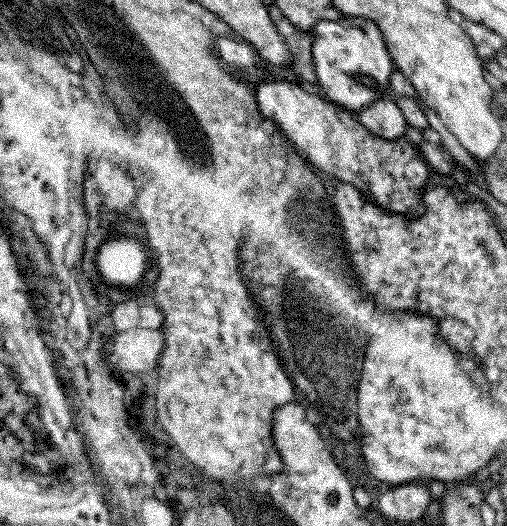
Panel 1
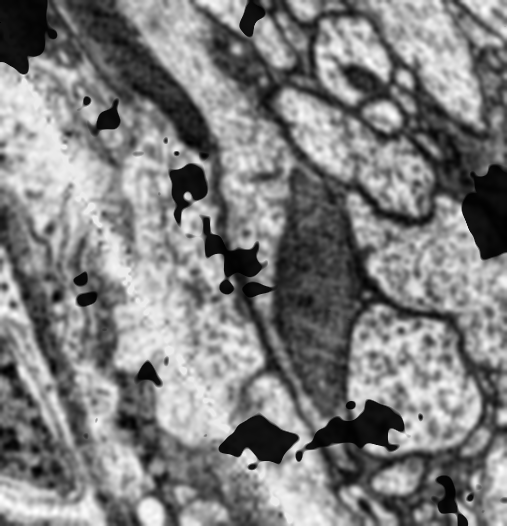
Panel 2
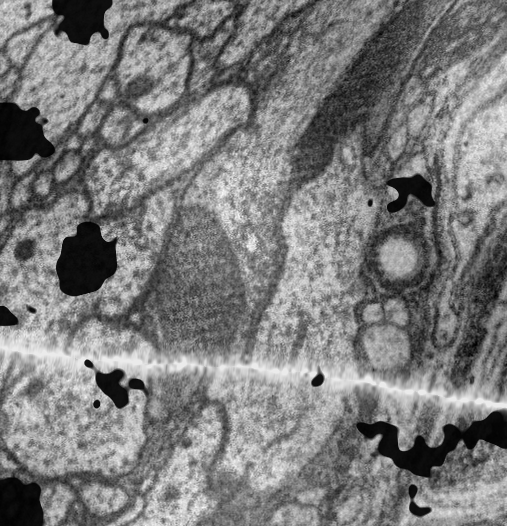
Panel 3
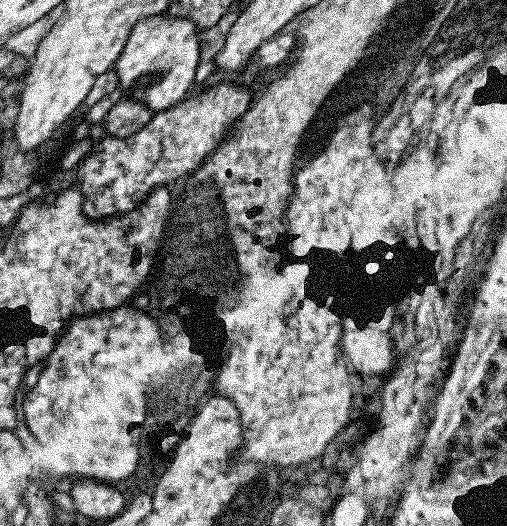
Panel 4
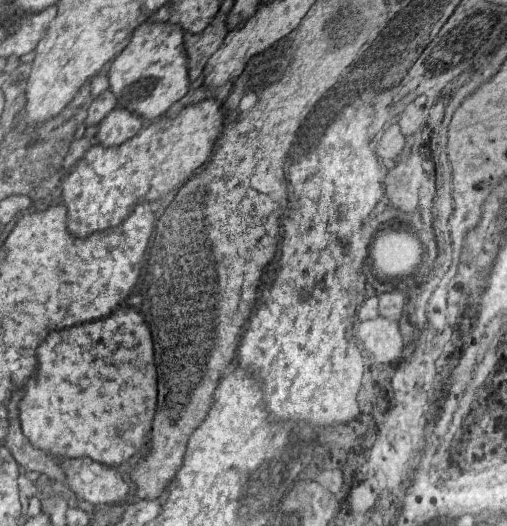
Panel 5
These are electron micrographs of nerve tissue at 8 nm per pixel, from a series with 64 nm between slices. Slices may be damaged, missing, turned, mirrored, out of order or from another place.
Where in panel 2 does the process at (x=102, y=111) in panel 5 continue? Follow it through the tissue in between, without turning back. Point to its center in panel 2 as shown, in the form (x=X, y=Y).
(x=409, y=105)

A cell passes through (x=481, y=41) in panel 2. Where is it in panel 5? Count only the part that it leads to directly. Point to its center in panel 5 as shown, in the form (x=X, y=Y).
(x=29, y=29)

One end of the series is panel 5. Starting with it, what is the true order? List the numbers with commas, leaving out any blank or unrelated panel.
5, 2, 4, 1, 3

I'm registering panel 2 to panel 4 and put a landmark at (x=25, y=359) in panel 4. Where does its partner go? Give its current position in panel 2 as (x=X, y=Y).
(x=485, y=356)

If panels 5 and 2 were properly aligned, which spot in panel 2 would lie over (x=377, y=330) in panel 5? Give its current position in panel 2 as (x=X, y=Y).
(x=138, y=338)

